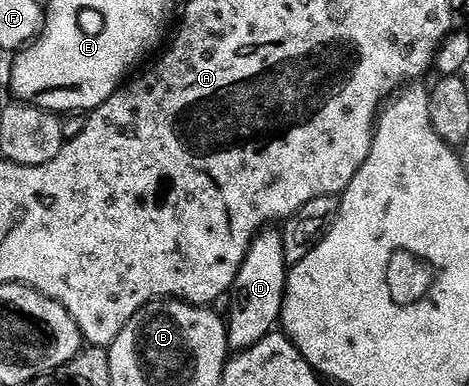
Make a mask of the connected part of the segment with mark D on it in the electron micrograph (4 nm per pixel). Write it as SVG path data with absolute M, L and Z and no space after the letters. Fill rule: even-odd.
M266 228L253 239L233 281L233 289L227 295L230 351L240 352L251 348L278 329L281 321L281 305L285 302L286 281L287 263L283 256L280 229Z

